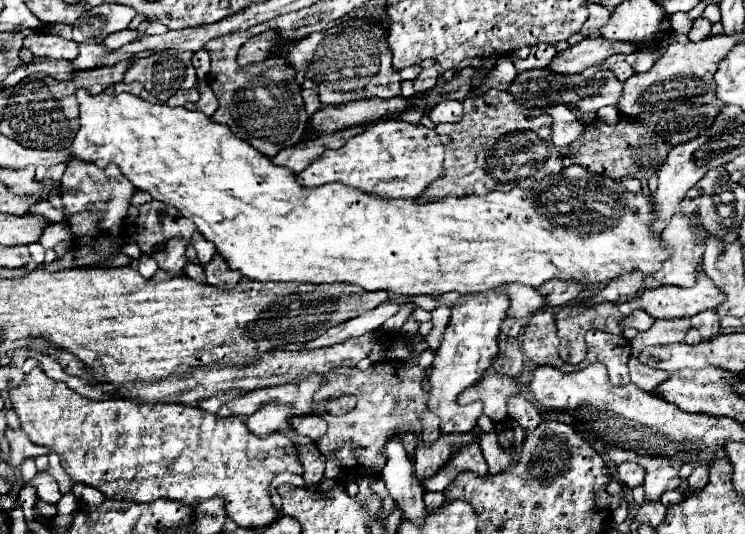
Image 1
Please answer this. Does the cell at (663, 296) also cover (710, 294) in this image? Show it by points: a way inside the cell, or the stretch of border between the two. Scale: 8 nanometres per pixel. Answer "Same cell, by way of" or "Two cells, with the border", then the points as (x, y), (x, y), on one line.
Same cell, by way of (687, 298)

